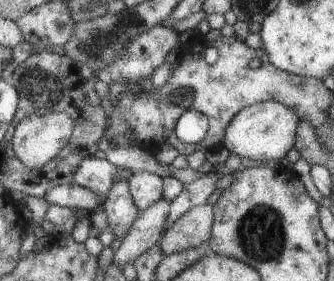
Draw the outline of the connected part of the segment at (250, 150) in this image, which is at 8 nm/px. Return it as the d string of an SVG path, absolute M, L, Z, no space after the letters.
M272 100L255 103L241 109L231 119L225 133L223 146L229 150L230 154L235 154L240 158L246 157L257 164L274 163L287 156L295 146L299 123L297 111L293 111L287 105Z

